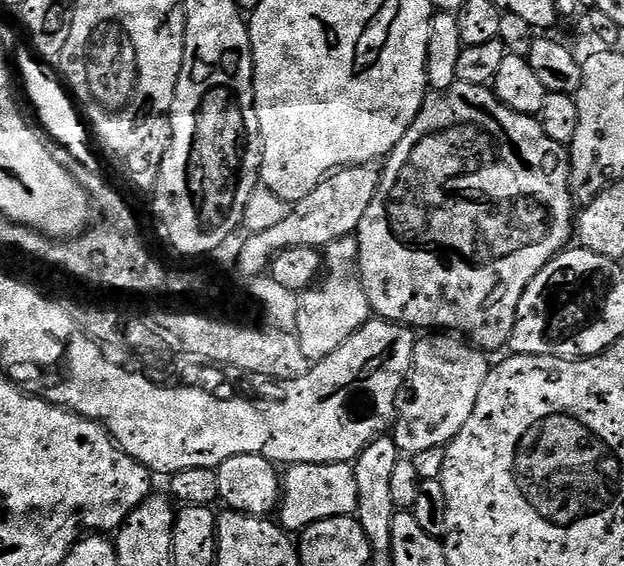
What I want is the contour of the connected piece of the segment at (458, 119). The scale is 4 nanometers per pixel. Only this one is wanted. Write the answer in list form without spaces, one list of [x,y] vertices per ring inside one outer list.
[[[457,81],[450,90],[433,94],[425,102],[402,141],[398,141],[392,154],[387,156],[384,165],[378,193],[374,193],[373,201],[354,234],[360,284],[364,286],[371,314],[388,323],[400,323],[403,327],[432,327],[428,329],[436,333],[455,333],[485,353],[500,351],[503,347],[505,350],[512,342],[512,330],[516,324],[522,293],[526,293],[530,281],[538,277],[540,270],[574,239],[574,220],[578,211],[572,194],[572,161],[569,148],[558,141],[550,141],[539,118],[523,115],[507,107],[491,86],[479,87]]]

